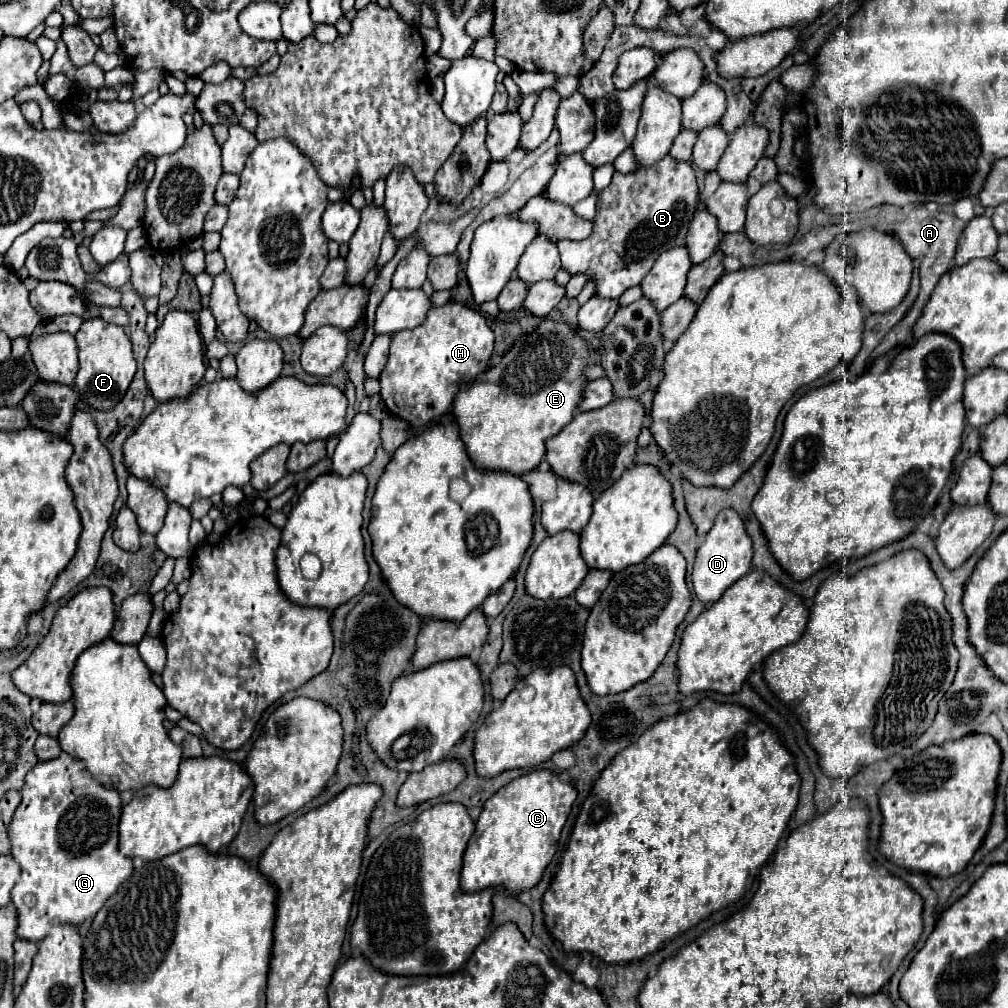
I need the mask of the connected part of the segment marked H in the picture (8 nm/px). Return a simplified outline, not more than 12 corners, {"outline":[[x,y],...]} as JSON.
{"outline":[[461,302],[393,334],[389,414],[441,418],[487,370],[495,336]]}

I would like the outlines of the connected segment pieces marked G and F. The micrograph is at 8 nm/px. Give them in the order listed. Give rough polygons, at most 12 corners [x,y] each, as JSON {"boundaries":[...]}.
{"boundaries":[[[61,752],[9,824],[17,936],[81,924],[131,876],[119,792]],[[121,326],[77,332],[81,400],[109,410],[135,374]]]}

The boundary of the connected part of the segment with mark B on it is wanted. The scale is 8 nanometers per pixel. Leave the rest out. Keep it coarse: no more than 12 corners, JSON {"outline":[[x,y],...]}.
{"outline":[[669,154],[599,192],[593,234],[559,240],[599,296],[687,244],[691,162]]}

